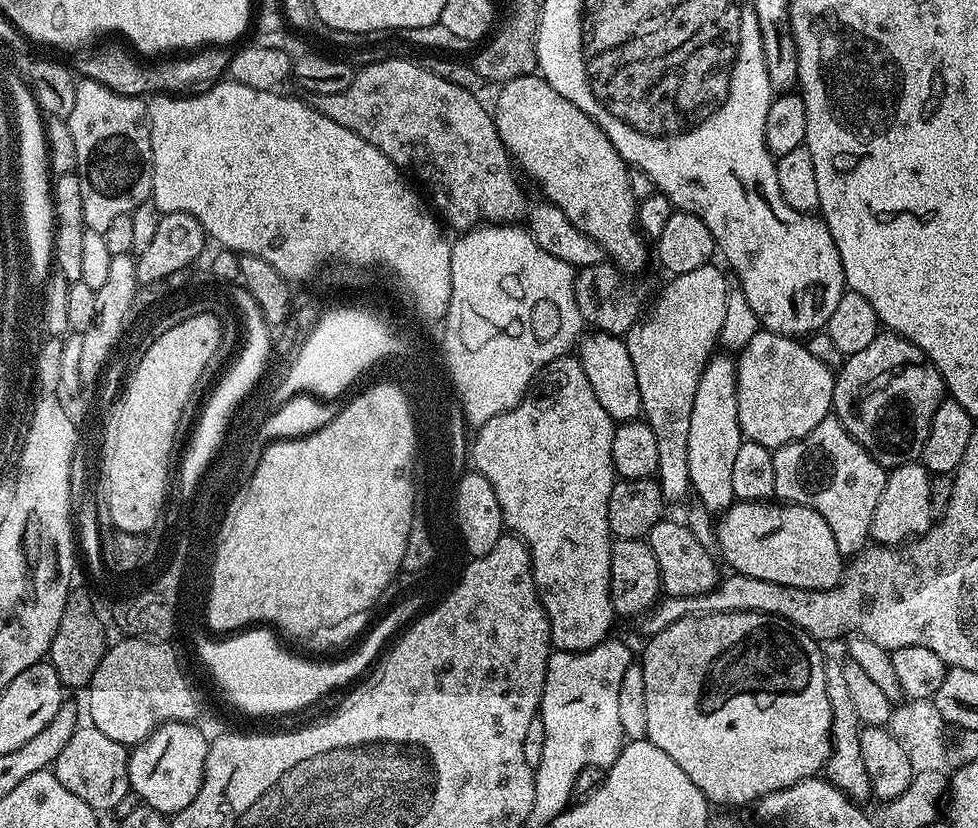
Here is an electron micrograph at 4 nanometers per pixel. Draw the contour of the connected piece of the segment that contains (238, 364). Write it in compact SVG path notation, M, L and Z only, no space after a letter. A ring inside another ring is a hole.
M242 286L237 287L236 300L234 304L237 313L242 321L244 339L239 347L237 356L231 364L223 371L223 374L207 398L200 416L195 419L192 428L210 428L210 430L221 430L227 433L230 424L228 423L235 414L240 401L242 401L252 390L259 385L264 372L264 366L270 354L270 340L266 336L268 327L262 318L261 308L255 302L253 296ZM262 375L262 376L261 376Z

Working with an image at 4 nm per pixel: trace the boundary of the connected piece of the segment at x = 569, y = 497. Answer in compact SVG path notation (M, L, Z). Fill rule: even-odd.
M569 354L567 356L560 356L554 362L550 362L546 371L535 381L534 391L531 394L525 395L520 403L516 404L510 410L506 410L502 414L498 414L494 418L490 418L490 422L479 425L475 429L476 441L474 439L470 444L470 460L474 462L475 471L481 472L488 481L494 486L494 494L498 494L498 506L502 510L502 518L504 519L504 527L509 533L515 534L524 541L524 545L528 547L528 552L532 556L532 577L536 583L536 591L540 593L540 603L543 604L548 621L550 622L550 630L552 631L553 645L562 652L585 652L594 646L598 646L602 641L609 639L612 628L612 620L614 621L614 613L612 610L612 599L608 591L610 590L610 554L612 553L612 541L614 539L612 531L608 528L608 499L610 498L610 490L612 485L616 483L618 477L612 467L612 443L614 442L614 422L610 418L610 414L606 414L606 410L602 410L602 402L598 402L598 398L594 398L594 390L590 390L590 381L586 378L586 374L580 365L579 355Z

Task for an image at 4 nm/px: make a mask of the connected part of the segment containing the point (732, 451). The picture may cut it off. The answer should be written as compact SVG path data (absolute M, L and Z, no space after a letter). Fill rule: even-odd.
M713 355L702 370L690 413L689 482L695 499L711 514L726 511L736 500L733 467L742 439L736 397L736 360L720 355Z

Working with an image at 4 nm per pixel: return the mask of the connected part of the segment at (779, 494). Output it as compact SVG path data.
M832 414L818 422L818 426L814 426L806 438L775 449L772 457L775 499L789 504L801 504L822 514L841 554L845 558L855 557L869 543L874 506L878 506L878 498L882 498L882 490L886 490L886 469Z

